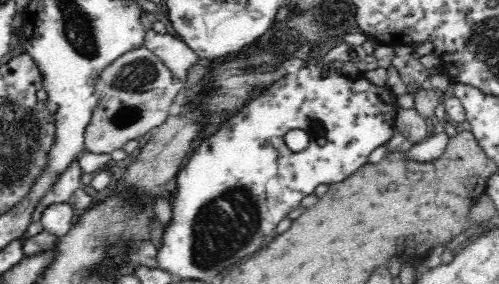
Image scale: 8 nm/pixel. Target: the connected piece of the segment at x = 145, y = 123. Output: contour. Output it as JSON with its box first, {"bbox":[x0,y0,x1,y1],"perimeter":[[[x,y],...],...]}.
{"bbox":[84,46,180,154],"perimeter":[[[145,46],[120,55],[97,80],[97,105],[84,133],[84,151],[110,154],[127,141],[155,130],[170,116],[169,107],[180,88],[173,82],[172,72],[163,61]]]}

